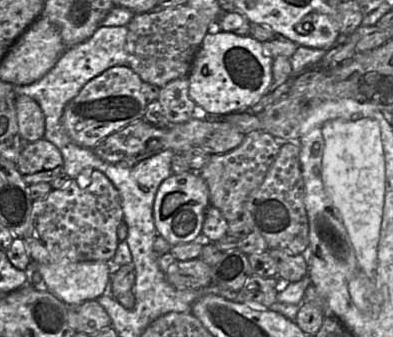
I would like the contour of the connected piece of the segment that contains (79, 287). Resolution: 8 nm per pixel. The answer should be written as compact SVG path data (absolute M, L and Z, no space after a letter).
M81 261L37 264L47 290L67 305L97 300L111 281L111 262Z

